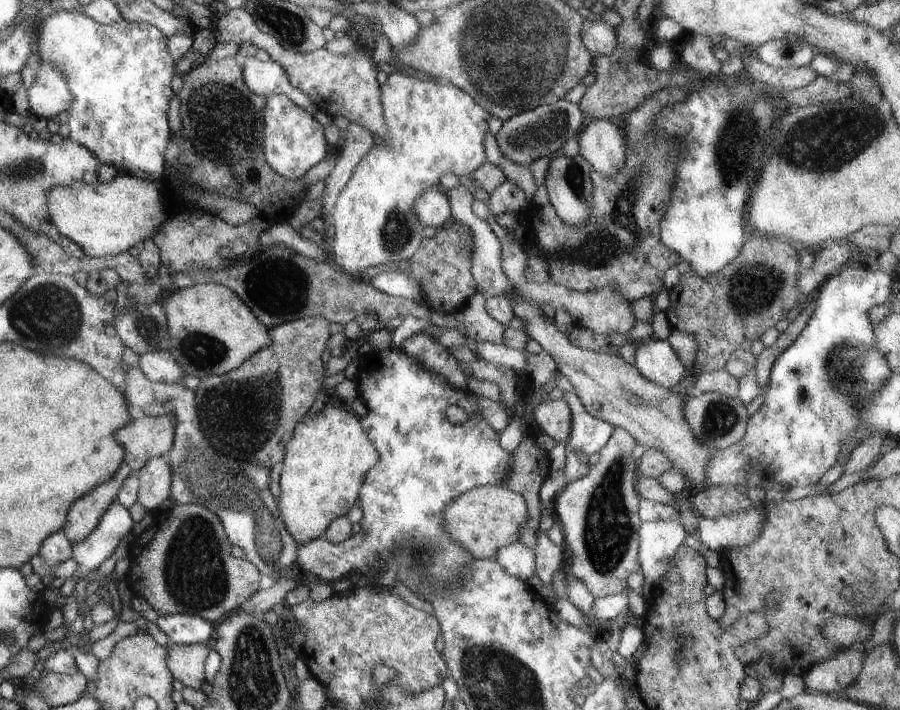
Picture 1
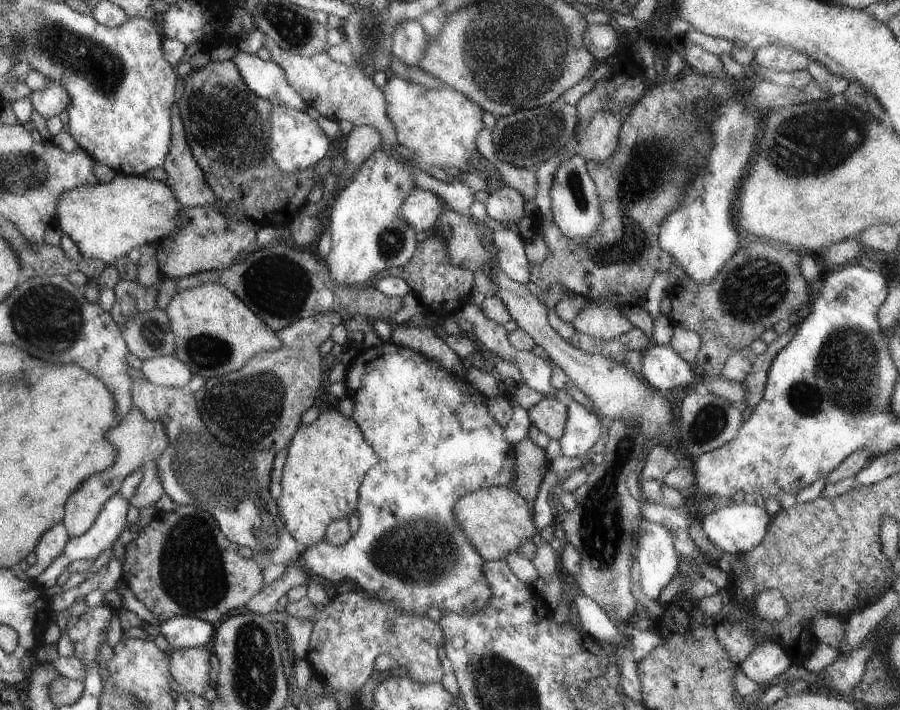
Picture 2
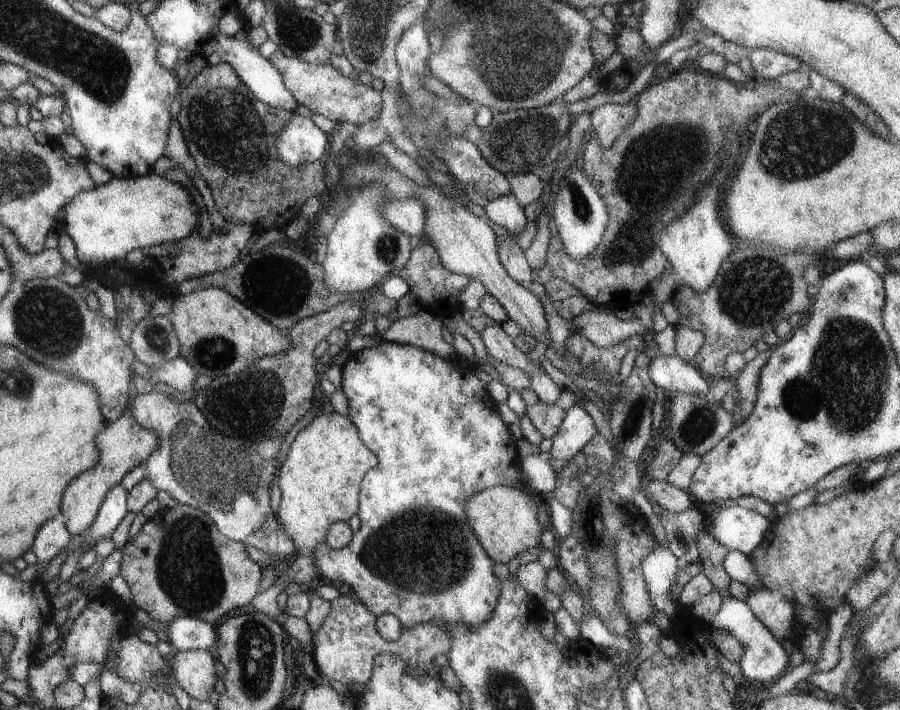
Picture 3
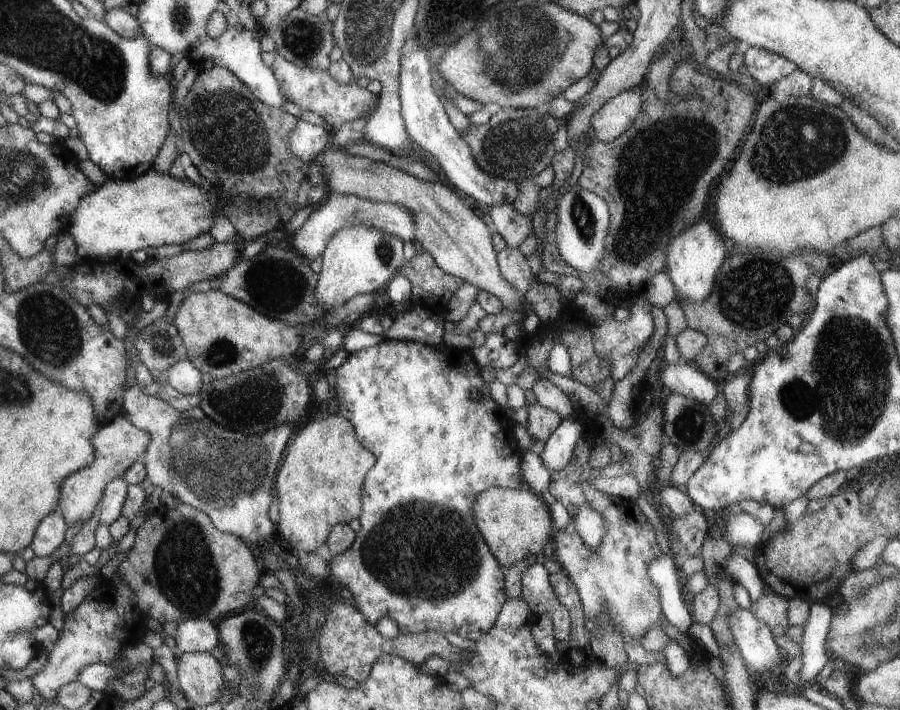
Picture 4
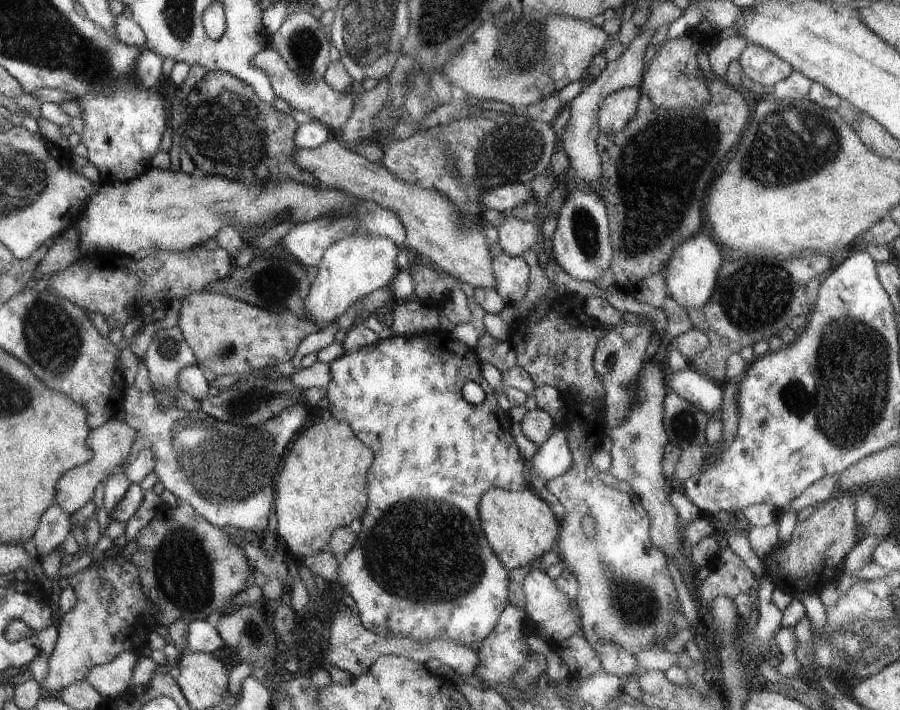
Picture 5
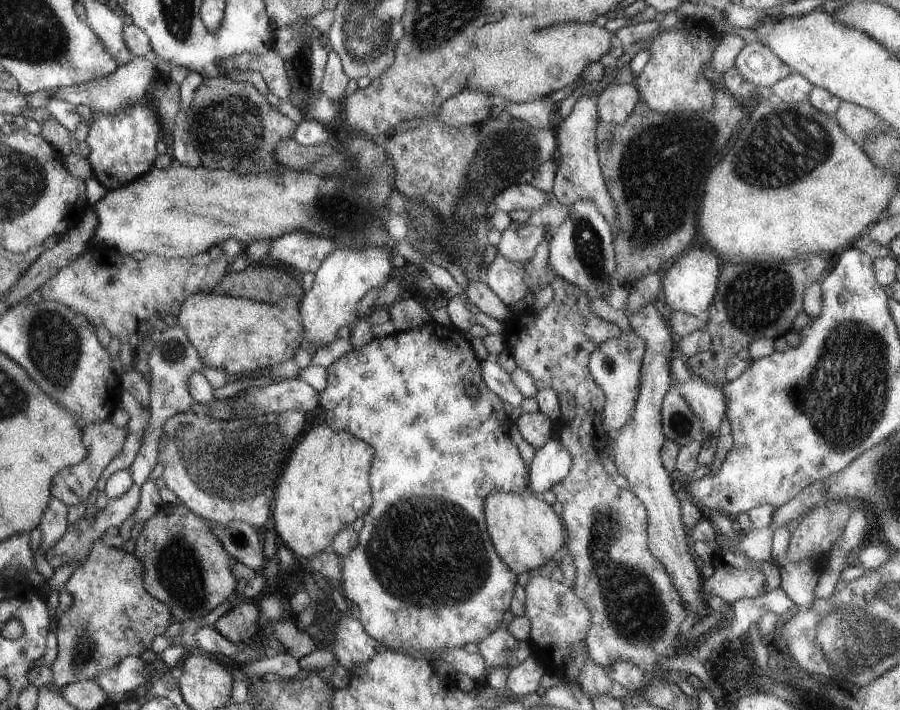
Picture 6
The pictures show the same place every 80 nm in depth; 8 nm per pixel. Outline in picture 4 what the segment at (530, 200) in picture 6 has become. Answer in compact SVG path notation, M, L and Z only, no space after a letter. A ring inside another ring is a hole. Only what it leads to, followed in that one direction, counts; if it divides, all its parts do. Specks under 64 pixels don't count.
M413 30L408 32L400 50L400 67L398 72L398 97L400 100L400 115L406 130L406 136L417 147L438 162L445 178L461 190L465 196L471 198L476 207L493 205L509 205L518 196L517 183L497 177L485 176L476 162L472 159L467 143L451 126L444 113L439 96L432 87L428 52L418 45Z

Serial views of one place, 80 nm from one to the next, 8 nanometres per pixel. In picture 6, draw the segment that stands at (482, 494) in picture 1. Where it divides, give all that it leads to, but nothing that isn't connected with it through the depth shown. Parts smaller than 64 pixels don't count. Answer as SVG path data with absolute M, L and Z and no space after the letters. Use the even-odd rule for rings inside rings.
M531 492L518 495L515 493L491 493L484 500L482 506L485 528L495 549L496 555L505 566L512 570L517 577L523 577L529 571L535 571L539 566L543 566L551 557L557 557L564 546L564 528L560 517L553 513L551 505L547 504L541 496Z

